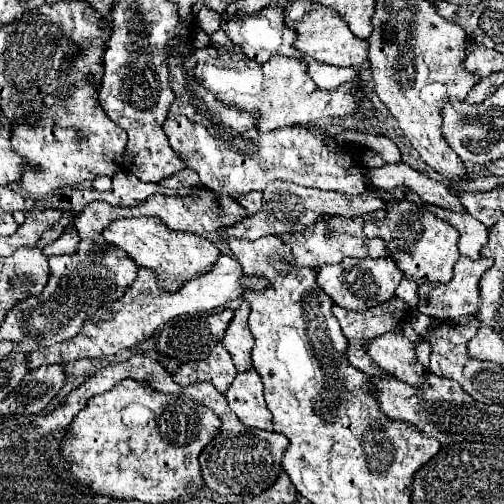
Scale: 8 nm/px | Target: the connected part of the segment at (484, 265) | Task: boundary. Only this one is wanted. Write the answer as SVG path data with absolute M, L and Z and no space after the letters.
M460 257L460 261L454 265L454 277L450 283L426 283L420 285L418 289L418 311L430 317L436 317L440 321L448 321L448 319L456 319L462 315L474 315L478 309L478 281L480 277L486 273L486 269L490 269L492 261L488 257L480 257L476 261L468 259L468 257Z

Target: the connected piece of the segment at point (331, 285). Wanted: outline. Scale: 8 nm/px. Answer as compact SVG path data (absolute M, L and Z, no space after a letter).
M346 259L338 265L322 265L318 269L318 287L344 309L364 311L394 297L402 273L390 259Z

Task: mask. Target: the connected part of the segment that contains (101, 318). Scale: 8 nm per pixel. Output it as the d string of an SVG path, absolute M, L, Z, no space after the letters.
M220 257L218 265L206 277L198 277L198 281L190 281L184 285L178 293L162 293L158 285L154 285L154 277L146 273L146 269L138 269L138 281L126 291L126 295L112 305L106 305L96 311L96 315L86 321L86 329L78 333L78 337L64 341L62 345L54 345L50 349L42 349L42 353L30 355L30 369L38 369L40 365L52 365L52 363L70 363L86 357L86 365L90 365L90 359L94 357L102 365L102 357L110 361L110 353L118 353L118 349L130 349L140 347L142 341L150 339L150 335L162 325L172 319L183 315L195 313L208 313L216 311L218 307L224 307L228 301L234 301L242 297L244 289L250 291L264 291L270 285L268 279L246 275L236 259L232 257Z

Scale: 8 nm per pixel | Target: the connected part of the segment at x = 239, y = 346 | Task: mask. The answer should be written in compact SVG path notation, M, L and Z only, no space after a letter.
M246 301L240 303L240 307L234 313L234 319L230 323L230 327L226 329L224 335L224 345L230 351L234 365L240 373L246 373L252 369L252 359L250 359L250 351L254 347L254 337L248 329L248 315L250 315L250 307L246 305Z

